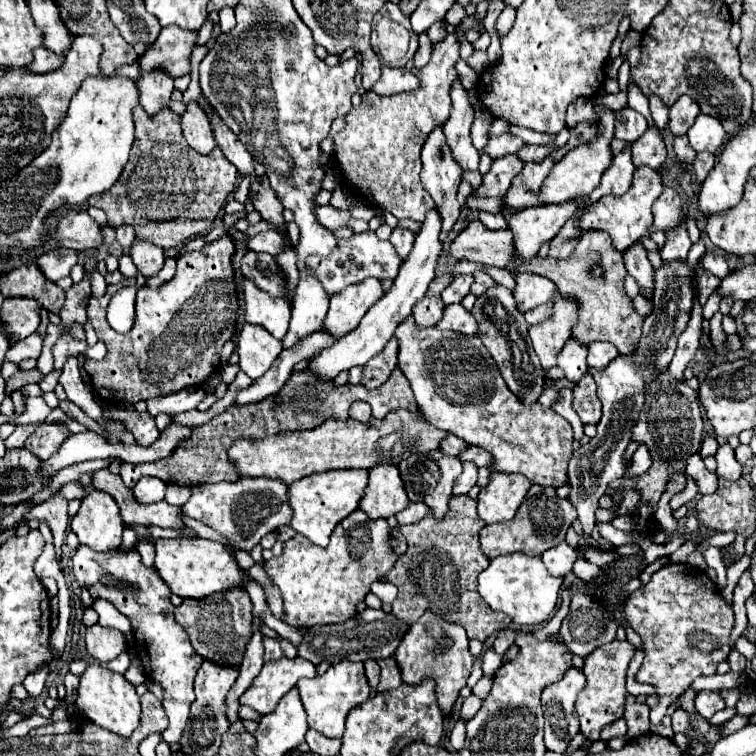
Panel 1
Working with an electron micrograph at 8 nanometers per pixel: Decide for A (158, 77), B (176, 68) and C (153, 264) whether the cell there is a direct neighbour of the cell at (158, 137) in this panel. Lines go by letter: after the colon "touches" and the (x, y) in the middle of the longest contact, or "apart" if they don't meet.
A: touches (148, 113)
B: apart
C: touches (151, 241)

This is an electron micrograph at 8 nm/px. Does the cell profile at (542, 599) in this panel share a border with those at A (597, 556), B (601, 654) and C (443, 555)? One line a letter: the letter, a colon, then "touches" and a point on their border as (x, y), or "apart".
A: apart
B: apart
C: touches (483, 597)

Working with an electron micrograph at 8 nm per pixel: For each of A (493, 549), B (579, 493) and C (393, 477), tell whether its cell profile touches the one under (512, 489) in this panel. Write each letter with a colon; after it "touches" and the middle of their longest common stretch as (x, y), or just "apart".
A: touches (515, 512)
B: apart
C: apart

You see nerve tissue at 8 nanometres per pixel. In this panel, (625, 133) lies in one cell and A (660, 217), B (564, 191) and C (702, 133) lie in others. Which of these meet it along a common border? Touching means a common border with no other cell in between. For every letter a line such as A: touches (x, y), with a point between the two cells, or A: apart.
A: apart
B: touches (614, 125)
C: apart

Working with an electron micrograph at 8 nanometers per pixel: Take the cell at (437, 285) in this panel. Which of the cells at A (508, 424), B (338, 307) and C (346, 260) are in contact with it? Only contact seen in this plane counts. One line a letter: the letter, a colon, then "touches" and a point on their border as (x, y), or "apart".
A: touches (420, 325)
B: apart
C: apart

